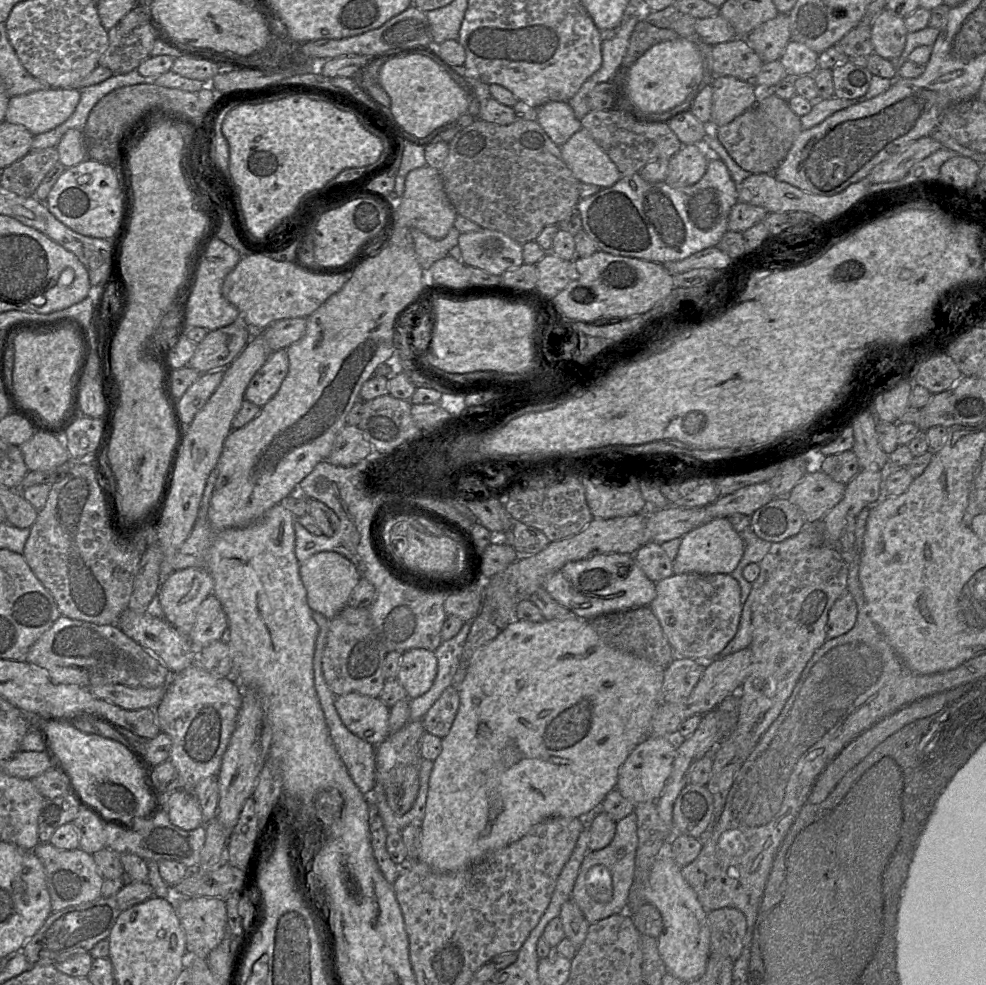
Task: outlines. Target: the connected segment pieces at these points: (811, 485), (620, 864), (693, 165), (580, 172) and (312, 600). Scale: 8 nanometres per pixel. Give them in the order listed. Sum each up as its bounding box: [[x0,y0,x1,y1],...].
[[788,471,846,524],[570,813,637,924],[665,144,708,188],[559,128,622,188],[299,551,360,619]]

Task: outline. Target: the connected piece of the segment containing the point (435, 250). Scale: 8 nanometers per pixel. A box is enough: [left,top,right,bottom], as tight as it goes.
[410,226,460,270]

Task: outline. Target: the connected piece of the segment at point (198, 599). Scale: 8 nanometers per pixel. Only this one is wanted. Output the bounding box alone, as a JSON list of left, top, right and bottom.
[157,567,213,636]

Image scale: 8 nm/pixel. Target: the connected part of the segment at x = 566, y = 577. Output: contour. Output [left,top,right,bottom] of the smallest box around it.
[544,553,656,619]

